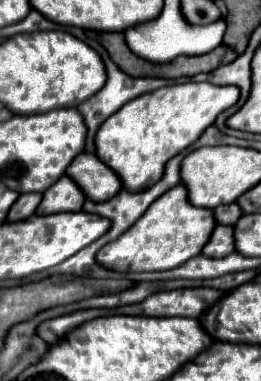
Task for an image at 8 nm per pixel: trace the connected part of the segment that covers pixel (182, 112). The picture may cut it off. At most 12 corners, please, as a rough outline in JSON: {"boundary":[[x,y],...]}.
{"boundary":[[239,88],[143,94],[95,134],[123,190],[151,188]]}

